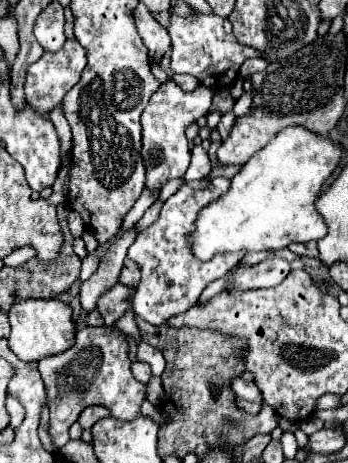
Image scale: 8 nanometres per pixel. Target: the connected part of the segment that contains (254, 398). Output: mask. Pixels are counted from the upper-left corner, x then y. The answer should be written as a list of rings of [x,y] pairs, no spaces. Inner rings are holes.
[[[235,378],[231,382],[231,388],[233,388],[233,392],[239,398],[249,400],[249,402],[257,402],[257,404],[263,404],[263,392],[253,382],[243,382],[241,378]]]

